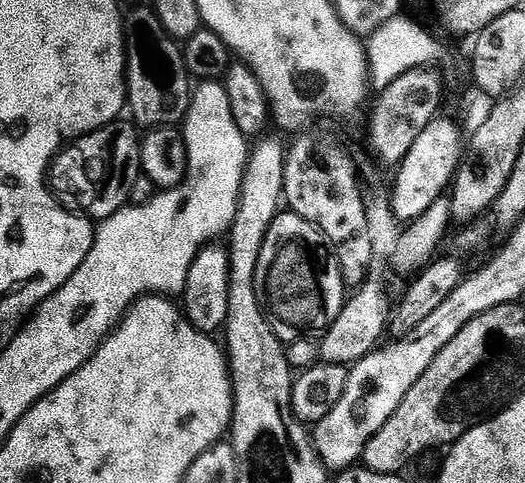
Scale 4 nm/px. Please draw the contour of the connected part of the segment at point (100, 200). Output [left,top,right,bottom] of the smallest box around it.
[48,121,142,223]

